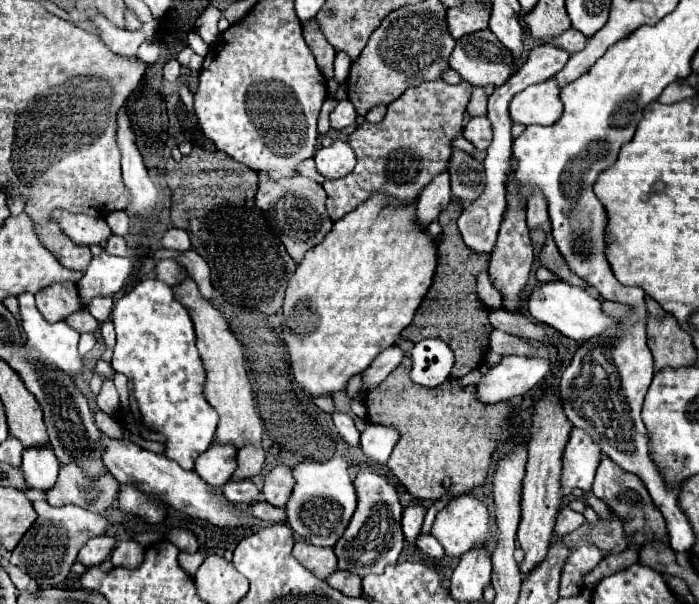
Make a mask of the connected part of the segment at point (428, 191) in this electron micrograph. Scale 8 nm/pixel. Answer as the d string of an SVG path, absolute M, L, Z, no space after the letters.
M442 173L420 193L420 197L416 201L416 223L418 223L418 227L426 229L432 221L436 221L440 211L446 209L450 201L452 201L450 179L448 179L448 173Z

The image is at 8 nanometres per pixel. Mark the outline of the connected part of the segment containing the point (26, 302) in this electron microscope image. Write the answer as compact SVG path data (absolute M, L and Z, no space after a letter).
M24 293L18 297L18 303L20 303L20 311L22 311L22 327L26 329L26 347L30 351L36 351L38 353L38 365L46 367L46 369L58 369L58 371L64 371L68 373L72 379L76 379L80 373L82 373L82 367L84 367L84 361L82 361L82 355L78 353L78 341L80 334L72 329L69 325L66 325L64 321L58 321L58 323L48 323L40 311L36 309L34 305L34 295L32 293Z

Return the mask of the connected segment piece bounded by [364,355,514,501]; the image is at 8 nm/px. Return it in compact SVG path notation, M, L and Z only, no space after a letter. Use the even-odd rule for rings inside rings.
M406 355L378 387L366 391L364 403L368 409L368 421L376 425L394 427L400 433L400 439L392 451L392 457L388 459L388 469L394 473L394 477L406 487L406 491L416 499L430 499L438 501L446 495L454 497L460 493L468 493L474 487L484 485L488 471L494 463L494 453L508 453L514 447L512 439L512 421L510 421L510 401L500 403L480 403L476 399L476 387L474 385L462 385L460 379L446 379L440 387L428 389L410 379L412 359ZM444 479L450 479L450 487L444 487Z

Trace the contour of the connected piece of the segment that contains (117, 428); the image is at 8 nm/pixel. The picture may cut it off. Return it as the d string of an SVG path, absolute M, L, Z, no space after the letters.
M96 411L96 425L98 425L98 429L106 435L106 437L110 437L110 439L126 439L126 431L122 429L122 425L116 421L116 419L112 419L110 415L106 415L106 413L102 413L102 411Z

